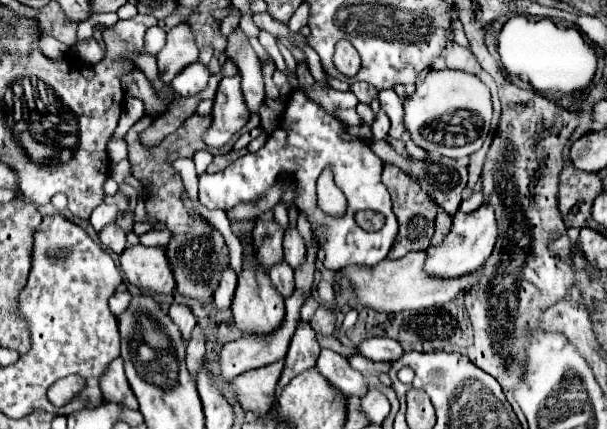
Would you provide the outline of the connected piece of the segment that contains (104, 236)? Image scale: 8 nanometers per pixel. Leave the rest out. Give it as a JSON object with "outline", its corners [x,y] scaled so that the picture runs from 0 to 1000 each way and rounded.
{"outline":[[[186,513],[183,522],[170,527],[170,536],[163,541],[163,555],[166,555],[166,569],[173,569],[180,583],[186,583],[189,592],[199,592],[209,573],[209,559],[206,559],[206,541],[199,536],[199,527],[193,522],[193,513]]]}

